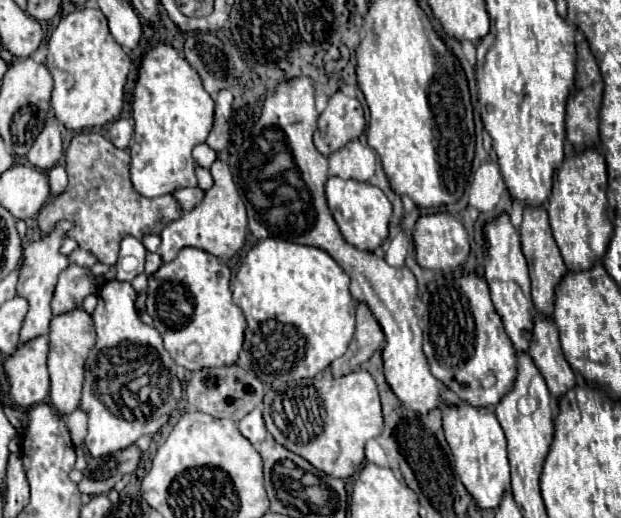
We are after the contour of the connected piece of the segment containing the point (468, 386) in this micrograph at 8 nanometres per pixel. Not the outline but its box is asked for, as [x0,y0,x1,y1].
[421,276,517,408]

